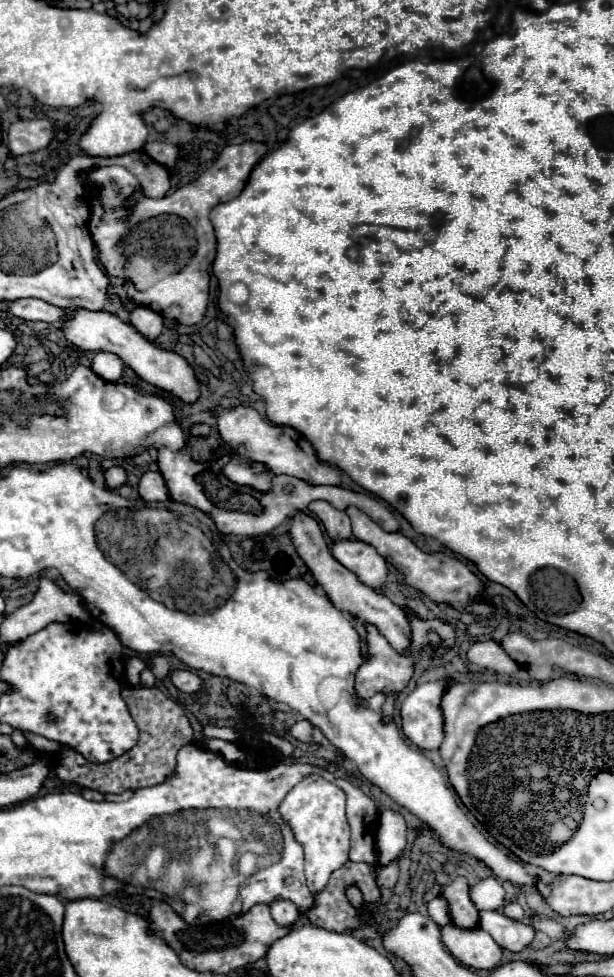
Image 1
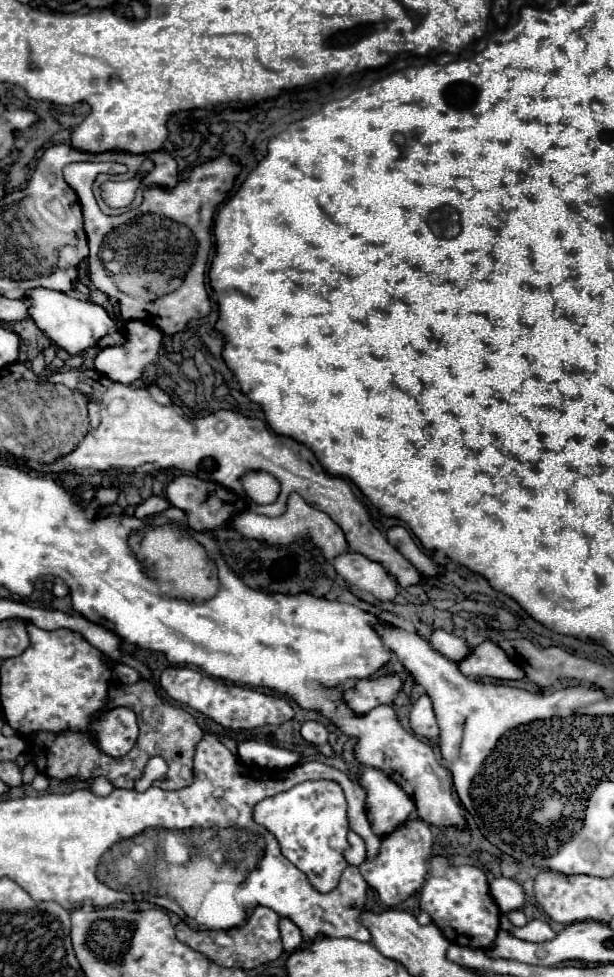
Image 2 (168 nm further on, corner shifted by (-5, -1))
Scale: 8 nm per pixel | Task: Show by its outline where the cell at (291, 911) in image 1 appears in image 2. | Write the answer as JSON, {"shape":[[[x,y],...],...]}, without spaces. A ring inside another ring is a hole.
{"shape":[[[281,919],[279,921],[279,929],[281,929],[281,941],[283,941],[283,949],[287,951],[287,953],[293,953],[293,951],[297,951],[299,947],[301,947],[301,943],[303,943],[303,939],[301,939],[301,931],[299,931],[299,927],[291,921],[291,919]]]}

